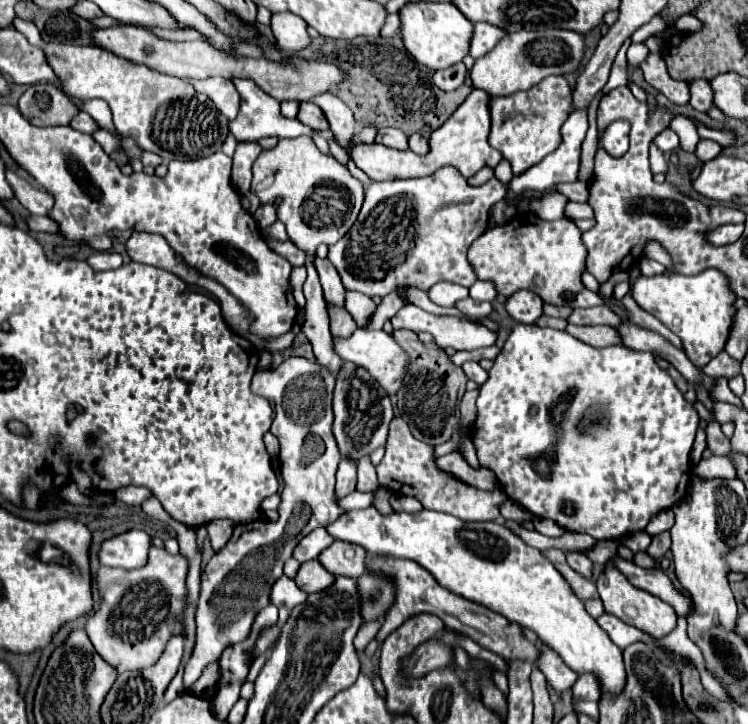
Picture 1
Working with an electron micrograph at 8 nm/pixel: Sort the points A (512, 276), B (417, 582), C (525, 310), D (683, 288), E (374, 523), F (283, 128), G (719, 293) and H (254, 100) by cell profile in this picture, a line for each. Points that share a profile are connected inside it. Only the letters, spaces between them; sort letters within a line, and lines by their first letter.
A
B
C
D G
E
F H

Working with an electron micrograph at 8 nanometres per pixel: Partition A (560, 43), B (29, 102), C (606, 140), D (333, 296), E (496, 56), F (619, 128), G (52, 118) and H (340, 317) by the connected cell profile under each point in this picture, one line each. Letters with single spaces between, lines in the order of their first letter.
A E
B G
C F
D
H

